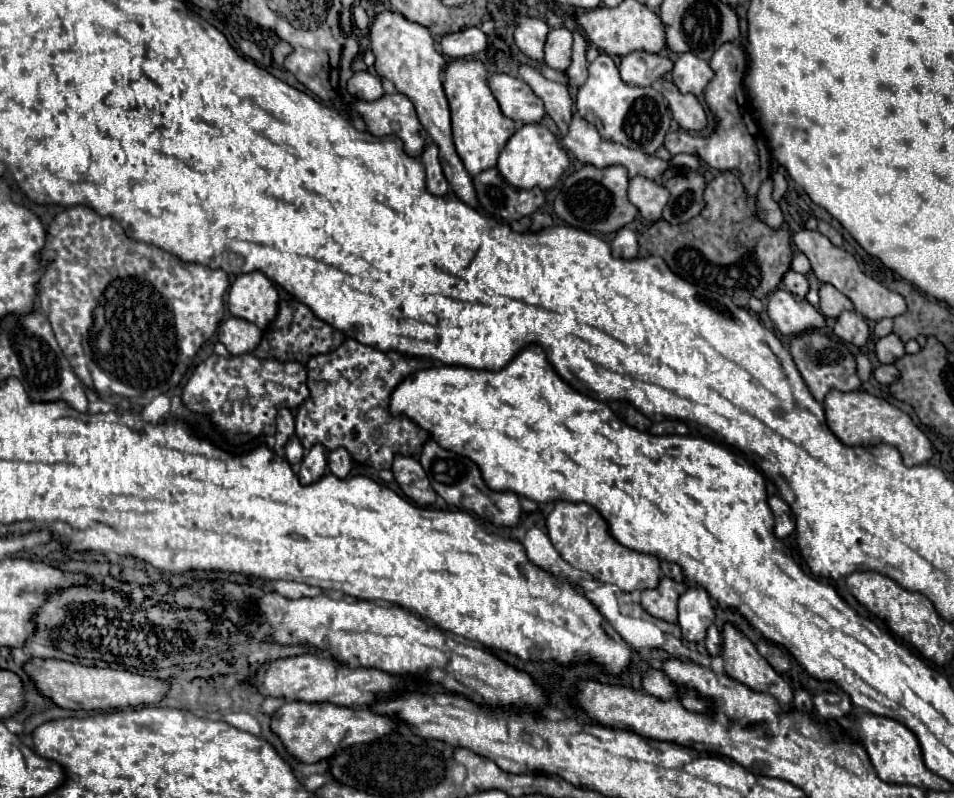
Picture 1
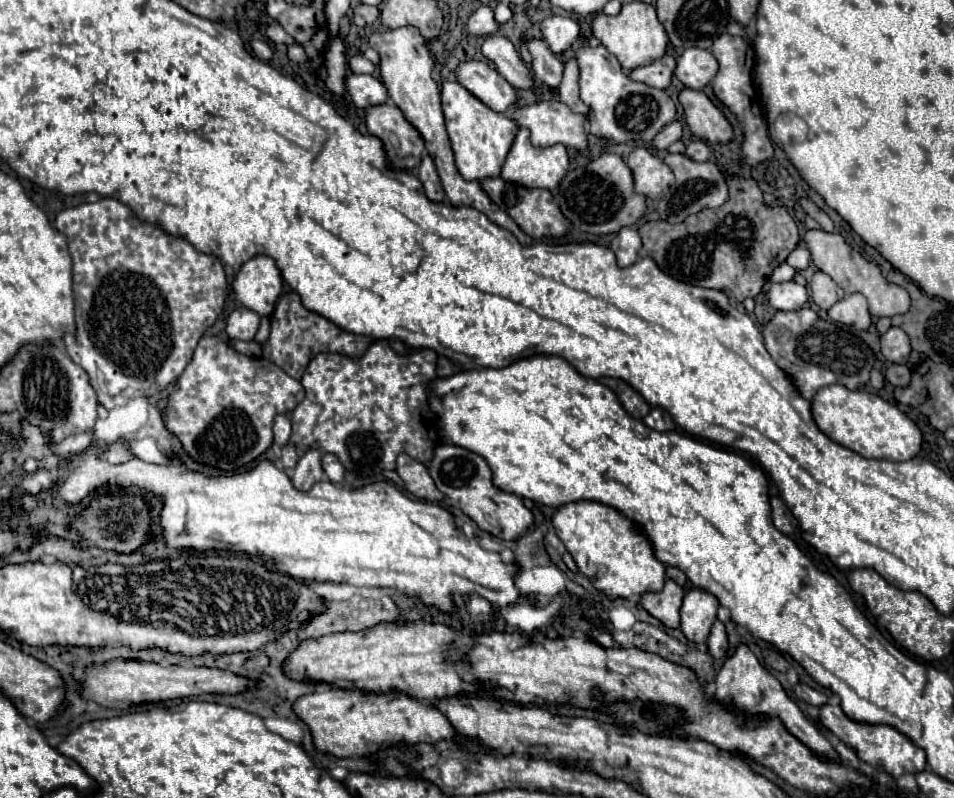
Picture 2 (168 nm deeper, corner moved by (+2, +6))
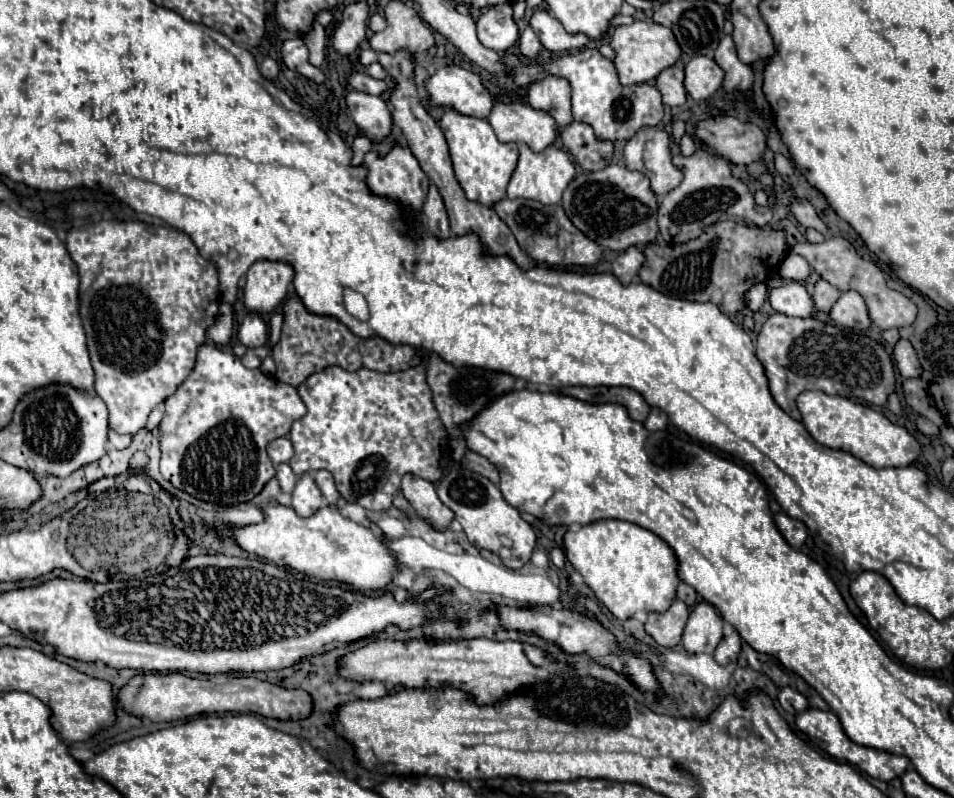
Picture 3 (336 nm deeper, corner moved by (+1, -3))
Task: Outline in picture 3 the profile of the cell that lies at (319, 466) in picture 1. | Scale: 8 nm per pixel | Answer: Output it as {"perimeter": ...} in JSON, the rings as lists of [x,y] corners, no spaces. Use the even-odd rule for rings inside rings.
{"perimeter":[[[305,474],[297,480],[297,486],[293,490],[293,510],[301,516],[307,518],[315,514],[323,506],[323,496],[317,490],[317,484],[313,482],[311,474]]]}

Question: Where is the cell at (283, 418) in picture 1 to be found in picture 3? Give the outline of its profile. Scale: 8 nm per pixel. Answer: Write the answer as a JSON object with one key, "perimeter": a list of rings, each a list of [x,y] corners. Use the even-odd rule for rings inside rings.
{"perimeter":[[[277,438],[277,440],[269,442],[267,454],[269,454],[269,458],[275,466],[283,464],[283,462],[289,462],[289,458],[293,456],[293,444],[291,444],[289,438]]]}

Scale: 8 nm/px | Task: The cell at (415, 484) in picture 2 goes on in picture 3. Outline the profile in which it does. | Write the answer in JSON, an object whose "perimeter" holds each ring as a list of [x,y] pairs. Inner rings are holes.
{"perimeter":[[[405,474],[401,490],[403,490],[403,496],[409,500],[411,508],[415,510],[415,514],[423,518],[429,526],[433,526],[439,532],[449,528],[455,514],[439,500],[437,490],[431,482],[413,474]]]}

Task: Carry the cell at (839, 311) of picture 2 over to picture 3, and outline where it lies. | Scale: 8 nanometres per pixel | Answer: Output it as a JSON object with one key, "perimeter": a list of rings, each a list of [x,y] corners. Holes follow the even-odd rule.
{"perimeter":[[[855,290],[843,292],[841,298],[835,302],[835,306],[831,308],[829,316],[843,328],[867,330],[871,326],[867,306],[865,306],[861,294],[857,294]]]}

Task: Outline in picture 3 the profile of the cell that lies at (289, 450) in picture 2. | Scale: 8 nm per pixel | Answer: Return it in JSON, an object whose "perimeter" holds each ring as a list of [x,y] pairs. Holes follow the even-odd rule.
{"perimeter":[[[277,464],[277,466],[275,466],[275,472],[277,472],[275,478],[277,478],[281,490],[287,492],[287,494],[291,494],[293,488],[295,488],[295,482],[297,482],[297,476],[293,474],[291,466],[289,466],[289,464]]]}

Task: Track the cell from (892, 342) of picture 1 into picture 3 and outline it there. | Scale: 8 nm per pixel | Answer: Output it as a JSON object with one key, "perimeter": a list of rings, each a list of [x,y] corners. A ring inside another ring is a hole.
{"perimeter":[[[899,340],[895,344],[895,350],[893,350],[893,356],[895,356],[895,364],[899,368],[899,374],[903,378],[917,378],[921,376],[923,368],[917,360],[917,354],[915,354],[915,348],[909,340]]]}

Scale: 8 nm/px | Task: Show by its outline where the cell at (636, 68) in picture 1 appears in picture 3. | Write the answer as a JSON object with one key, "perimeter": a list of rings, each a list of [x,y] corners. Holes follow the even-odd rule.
{"perimeter":[[[671,66],[657,76],[657,88],[663,96],[663,102],[669,106],[681,106],[687,100],[687,92],[683,86],[683,68],[681,68],[681,82],[679,82],[679,68]]]}

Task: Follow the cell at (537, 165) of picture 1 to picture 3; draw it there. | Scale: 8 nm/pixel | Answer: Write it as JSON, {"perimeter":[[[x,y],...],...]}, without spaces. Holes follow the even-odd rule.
{"perimeter":[[[519,144],[519,164],[511,176],[507,194],[509,198],[527,198],[527,200],[537,200],[541,204],[559,204],[561,194],[569,186],[573,176],[575,176],[573,162],[565,150],[547,146],[541,152],[533,152],[529,146]]]}

